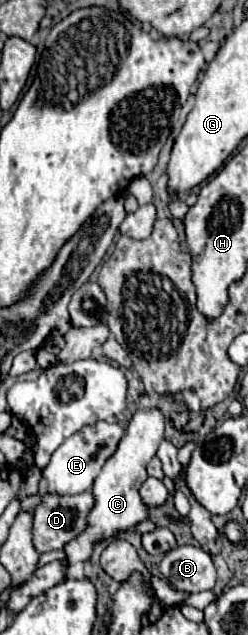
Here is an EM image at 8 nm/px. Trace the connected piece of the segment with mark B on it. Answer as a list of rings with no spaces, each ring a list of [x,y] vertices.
[[[194,545],[170,549],[160,561],[160,571],[172,587],[188,593],[212,589],[216,581],[216,567],[210,555]]]

